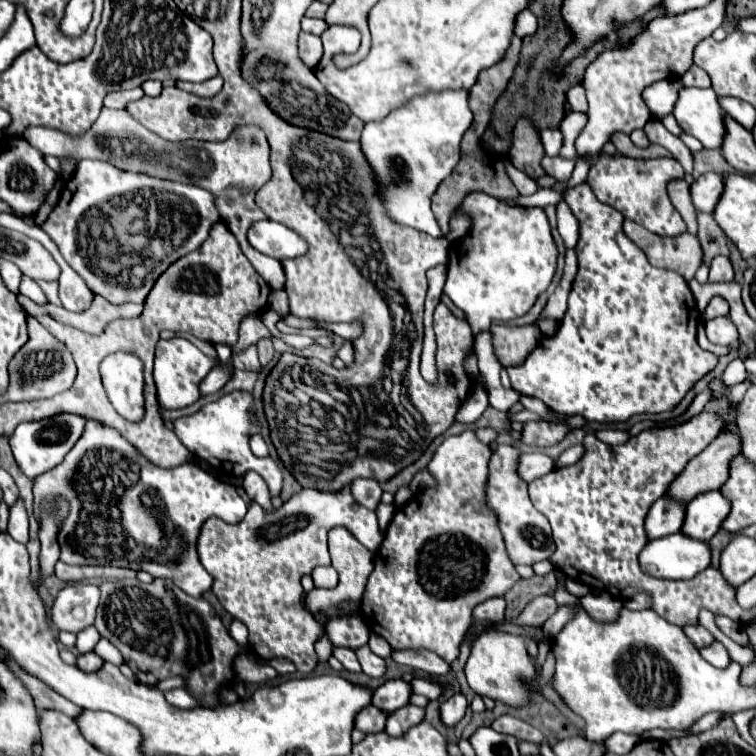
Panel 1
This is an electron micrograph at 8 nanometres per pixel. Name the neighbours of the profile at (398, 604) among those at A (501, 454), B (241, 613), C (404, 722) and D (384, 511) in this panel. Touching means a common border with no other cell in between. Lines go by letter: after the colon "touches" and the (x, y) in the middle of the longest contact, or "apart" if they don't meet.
A: touches (493, 511)
B: touches (381, 543)
C: apart
D: touches (391, 520)

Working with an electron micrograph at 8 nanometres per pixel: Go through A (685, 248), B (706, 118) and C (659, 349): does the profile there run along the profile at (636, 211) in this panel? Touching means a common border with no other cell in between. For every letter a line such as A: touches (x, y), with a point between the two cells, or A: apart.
A: touches (653, 232)
B: apart
C: touches (603, 202)

